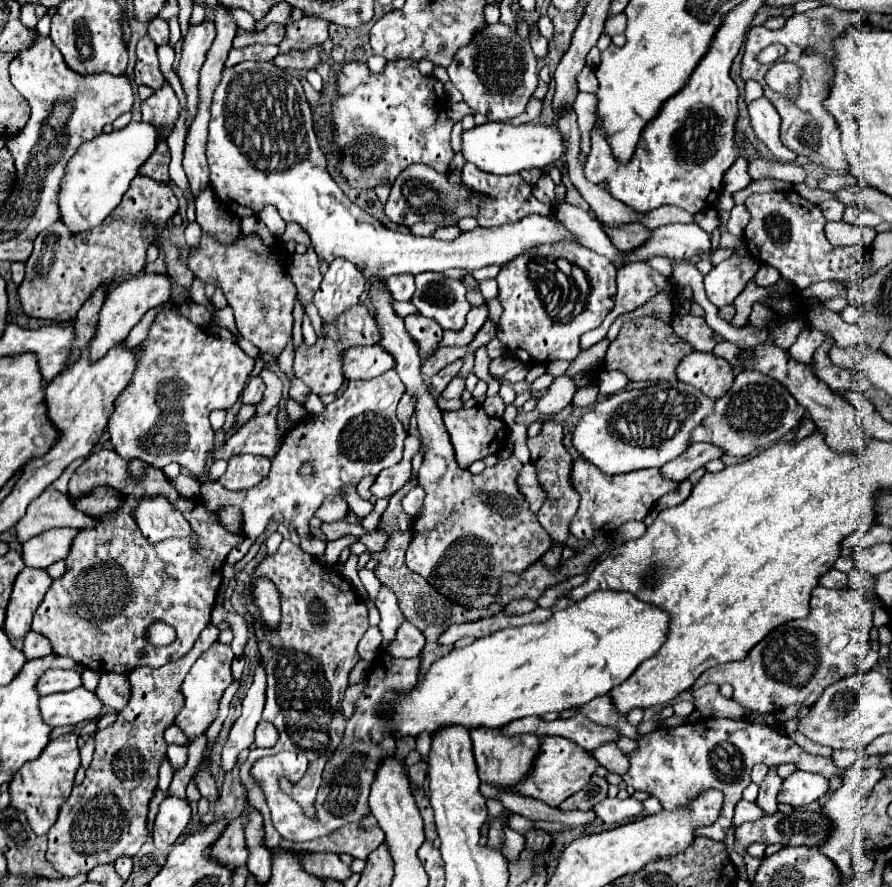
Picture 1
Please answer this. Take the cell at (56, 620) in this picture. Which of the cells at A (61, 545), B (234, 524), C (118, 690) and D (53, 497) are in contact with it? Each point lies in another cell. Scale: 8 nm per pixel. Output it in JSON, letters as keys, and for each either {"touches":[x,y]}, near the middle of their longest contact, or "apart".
{"A":{"touches":[71,542]},"B":{"touches":[225,528]},"C":{"touches":[115,672]},"D":{"touches":[90,526]}}

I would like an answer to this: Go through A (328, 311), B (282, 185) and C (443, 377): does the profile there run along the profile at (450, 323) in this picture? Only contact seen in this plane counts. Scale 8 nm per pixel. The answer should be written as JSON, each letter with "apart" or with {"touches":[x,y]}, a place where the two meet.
{"A":"apart","B":{"touches":[429,271]},"C":"apart"}

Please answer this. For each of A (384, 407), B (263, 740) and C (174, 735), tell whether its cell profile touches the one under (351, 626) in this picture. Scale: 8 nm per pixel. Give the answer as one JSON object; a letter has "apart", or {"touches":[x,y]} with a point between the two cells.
{"A":{"touches":[307,552]},"B":{"touches":[277,738]},"C":"apart"}

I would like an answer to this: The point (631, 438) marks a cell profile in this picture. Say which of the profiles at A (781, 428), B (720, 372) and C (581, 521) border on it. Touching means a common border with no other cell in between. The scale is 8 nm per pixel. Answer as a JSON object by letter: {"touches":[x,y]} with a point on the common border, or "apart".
{"A":{"touches":[702,421]},"B":{"touches":[696,387]},"C":{"touches":[618,473]}}

